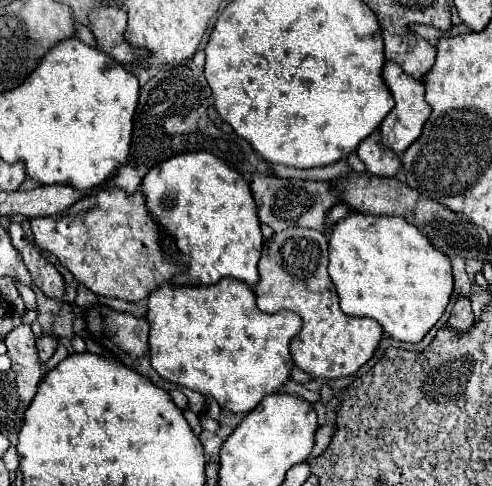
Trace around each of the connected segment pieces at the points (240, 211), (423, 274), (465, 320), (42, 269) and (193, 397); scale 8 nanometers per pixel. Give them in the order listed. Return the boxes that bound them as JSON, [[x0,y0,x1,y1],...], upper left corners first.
[[141,152,263,286],[329,212,453,344],[447,298,473,332],[9,222,65,298],[183,390,205,416]]

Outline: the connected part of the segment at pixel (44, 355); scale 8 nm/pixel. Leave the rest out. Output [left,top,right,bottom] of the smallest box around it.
[37,334,57,364]

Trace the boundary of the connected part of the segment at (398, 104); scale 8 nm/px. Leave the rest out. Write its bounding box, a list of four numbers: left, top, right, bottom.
[381,62,431,154]

